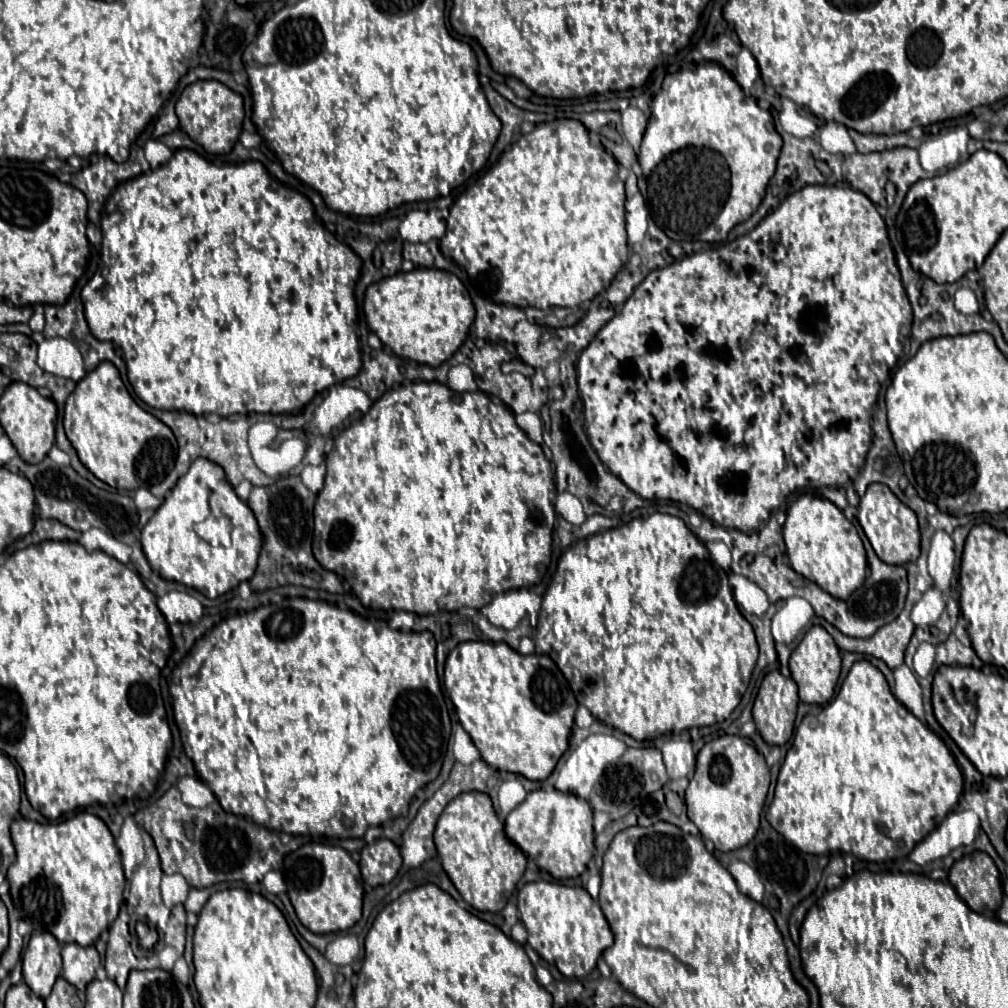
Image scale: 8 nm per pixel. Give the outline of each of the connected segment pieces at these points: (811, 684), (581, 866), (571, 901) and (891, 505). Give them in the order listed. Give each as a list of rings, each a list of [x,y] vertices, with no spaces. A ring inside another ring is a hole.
[[[811,626],[805,632],[803,640],[791,654],[789,668],[791,668],[791,678],[799,686],[799,698],[803,702],[823,706],[833,698],[837,680],[839,680],[839,672],[841,672],[841,654],[839,654],[835,640],[827,634],[827,630],[823,626]]]
[[[551,790],[529,792],[523,804],[509,812],[505,820],[505,836],[541,870],[557,880],[577,878],[585,872],[593,856],[593,812],[589,802],[573,794]]]
[[[529,882],[517,896],[520,920],[529,932],[529,946],[547,962],[557,966],[569,978],[583,978],[597,966],[599,956],[613,944],[611,928],[599,904],[579,886],[553,882]]]
[[[869,484],[859,504],[857,520],[869,538],[875,554],[887,564],[907,564],[919,558],[919,526],[917,516],[907,508],[885,484]]]

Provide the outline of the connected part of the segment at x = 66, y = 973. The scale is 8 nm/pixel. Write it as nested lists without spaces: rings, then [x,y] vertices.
[[[65,944],[61,950],[63,956],[63,972],[61,976],[73,984],[79,994],[85,992],[87,984],[95,978],[95,970],[101,964],[101,958],[95,946],[79,946],[79,944]]]

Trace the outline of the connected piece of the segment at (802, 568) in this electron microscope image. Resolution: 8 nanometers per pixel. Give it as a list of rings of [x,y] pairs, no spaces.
[[[803,494],[799,496],[783,524],[783,538],[791,568],[807,580],[819,584],[827,594],[847,600],[865,580],[867,558],[857,528],[843,516],[843,512],[827,498]]]

